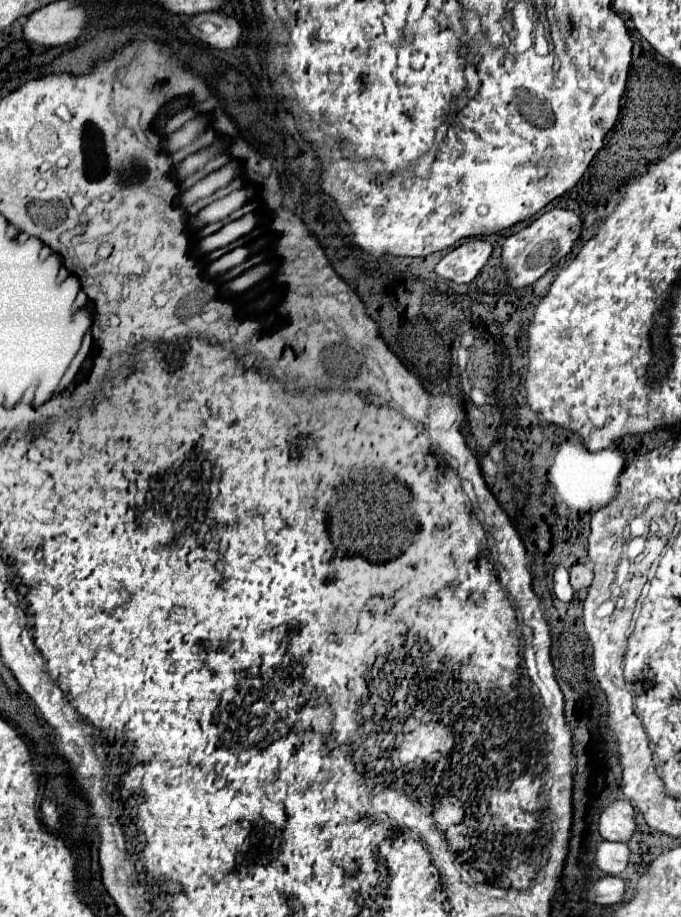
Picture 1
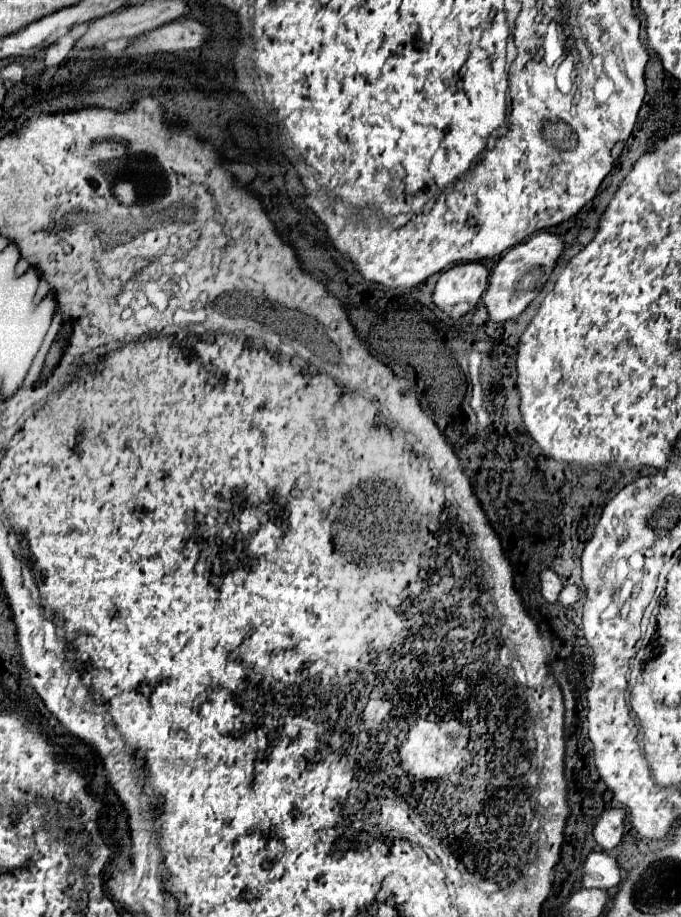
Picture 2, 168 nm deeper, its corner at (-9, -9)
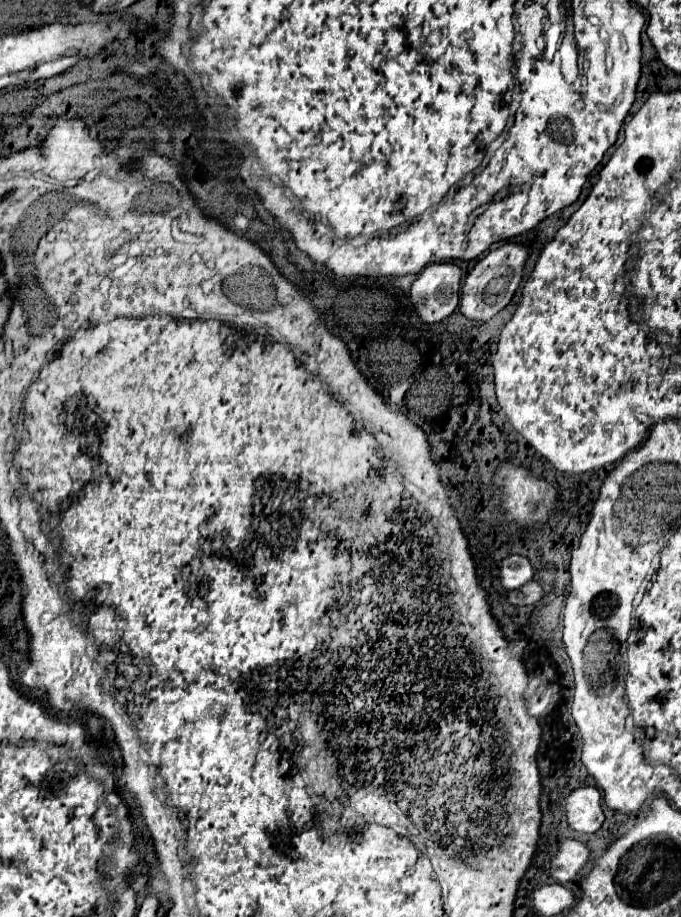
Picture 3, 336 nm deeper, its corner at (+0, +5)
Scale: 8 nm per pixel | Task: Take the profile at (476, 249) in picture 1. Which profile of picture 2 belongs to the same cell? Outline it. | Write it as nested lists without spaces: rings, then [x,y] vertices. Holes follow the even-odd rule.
[[[479,262],[457,264],[441,274],[435,284],[433,304],[449,318],[457,320],[477,306],[477,300],[485,292],[489,270]]]

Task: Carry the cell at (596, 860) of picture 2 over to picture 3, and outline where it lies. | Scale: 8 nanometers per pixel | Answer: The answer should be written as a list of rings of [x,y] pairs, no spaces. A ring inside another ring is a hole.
[[[562,840],[558,854],[552,858],[552,878],[560,884],[572,882],[586,866],[590,850],[580,840]]]

